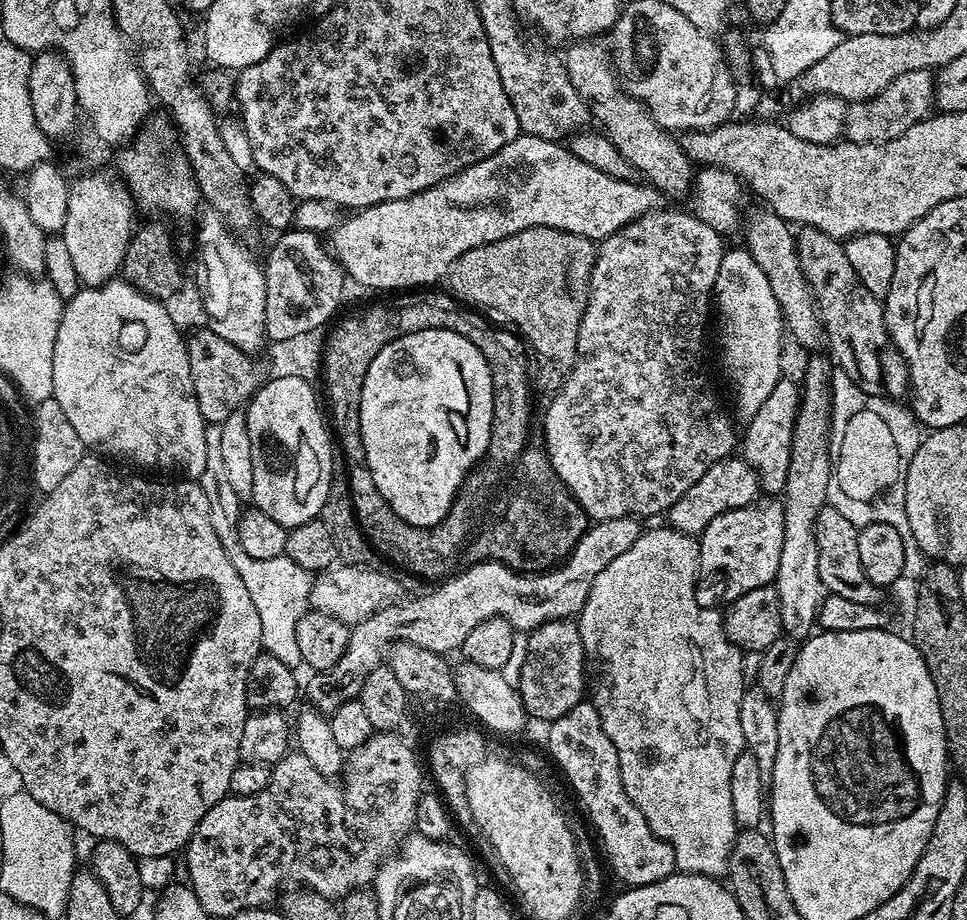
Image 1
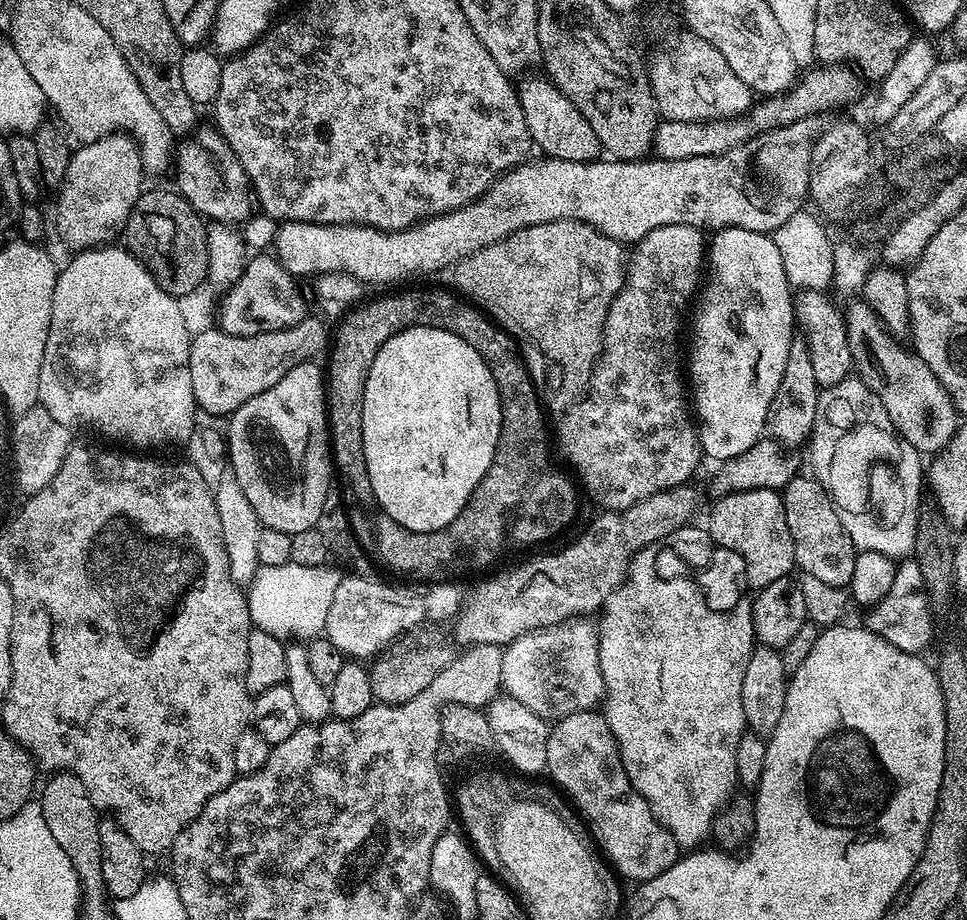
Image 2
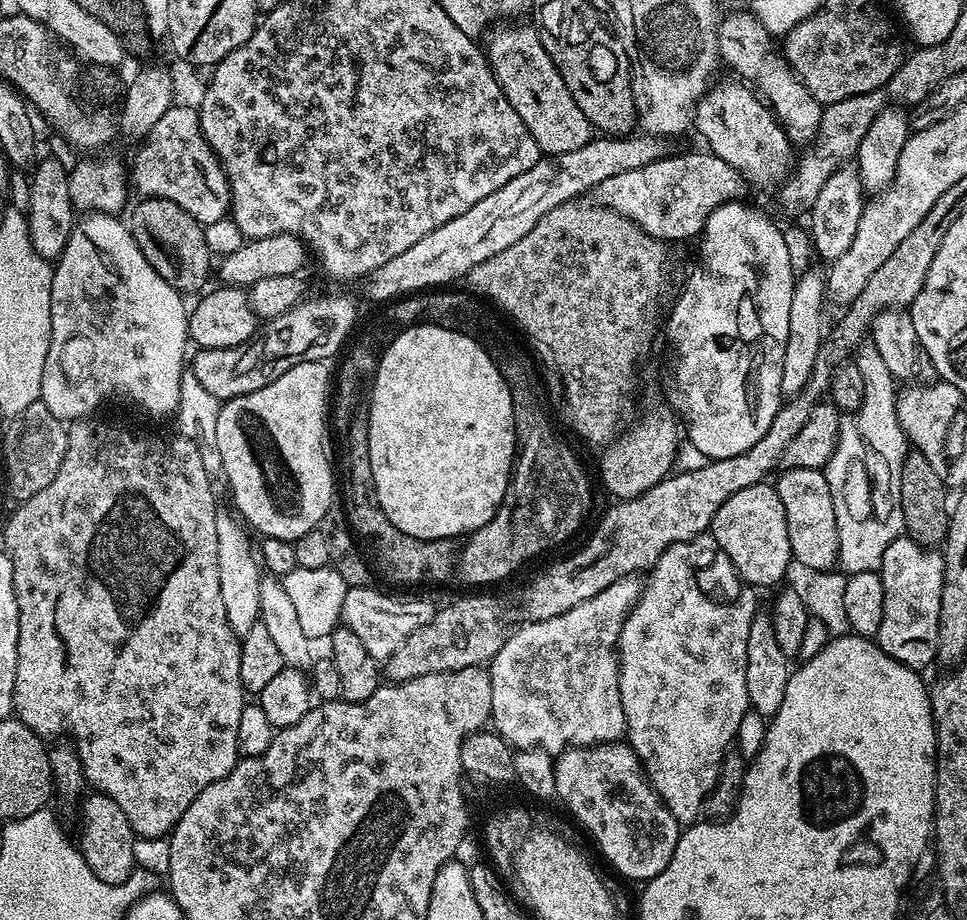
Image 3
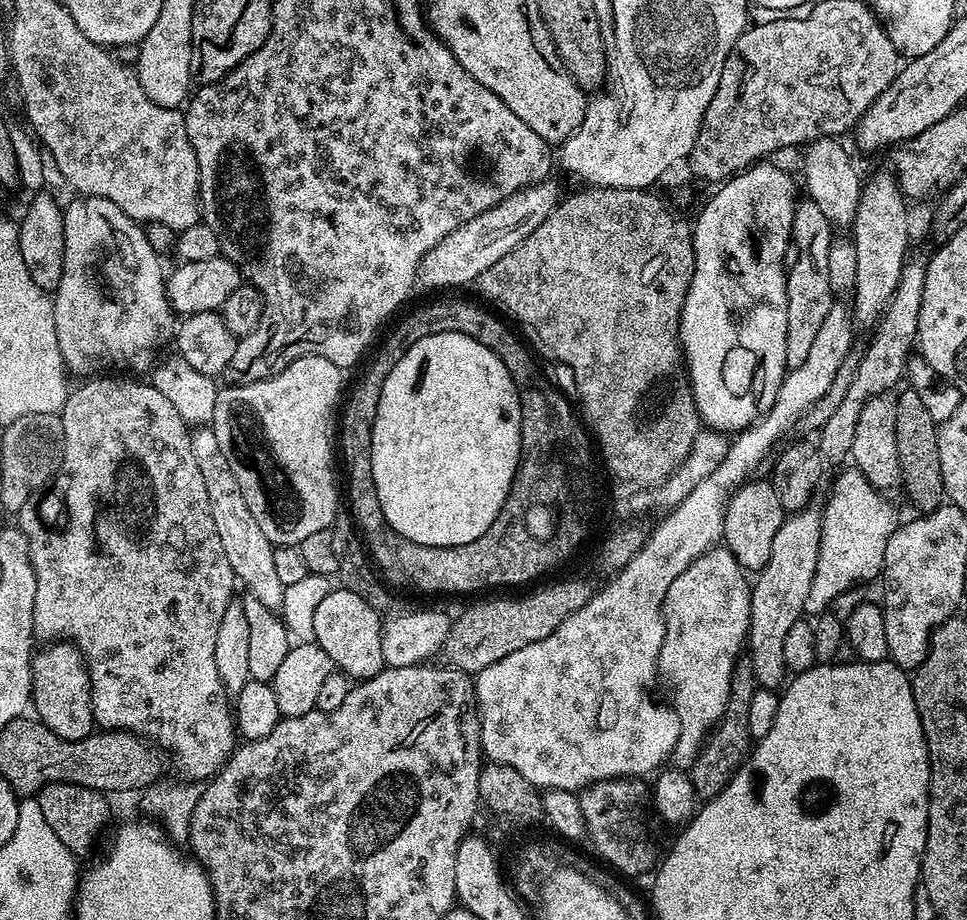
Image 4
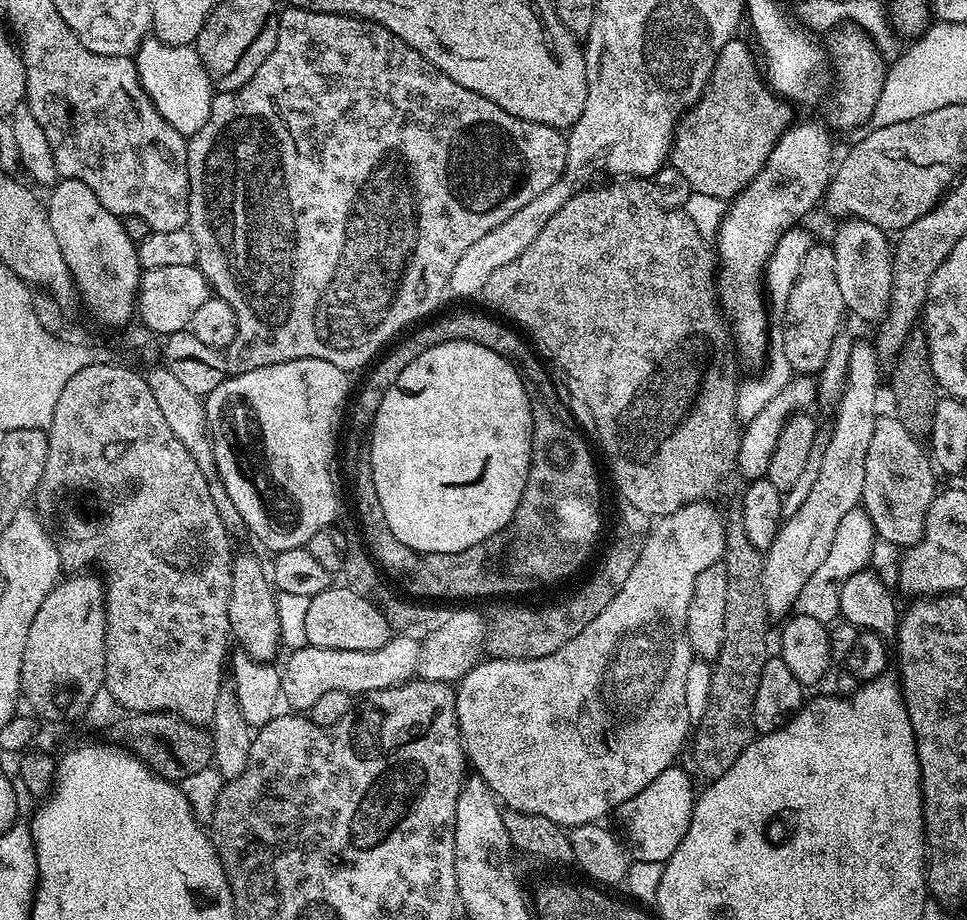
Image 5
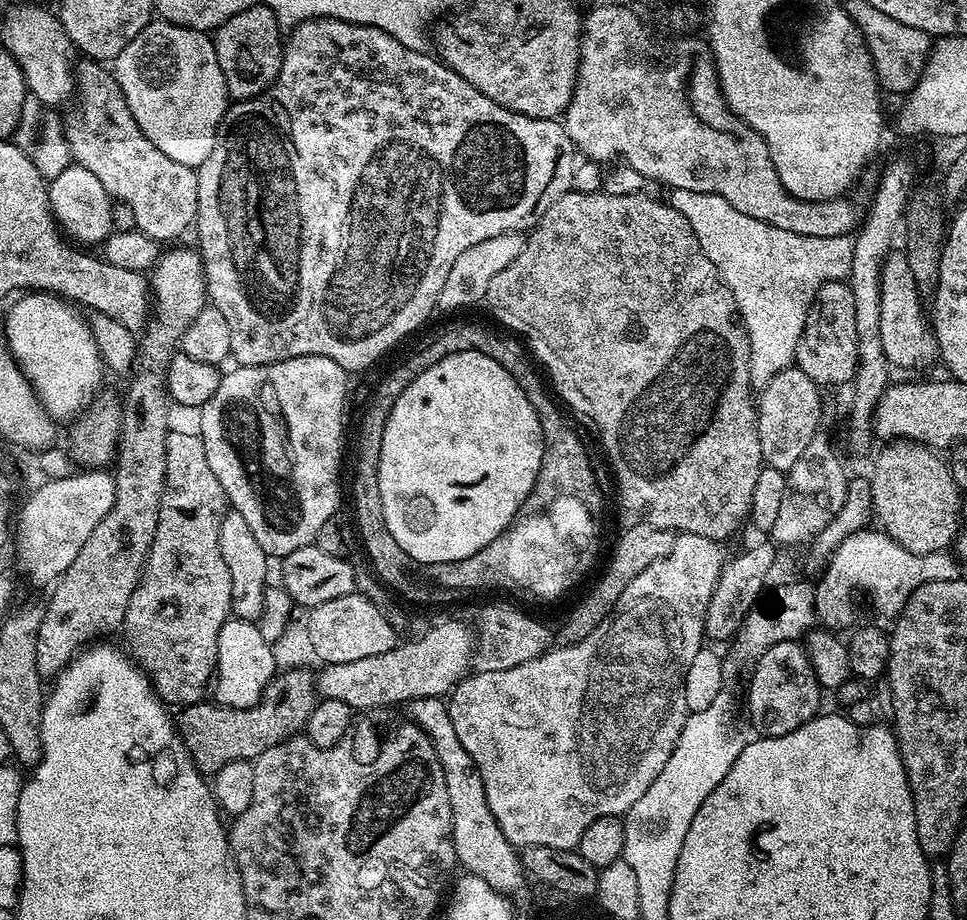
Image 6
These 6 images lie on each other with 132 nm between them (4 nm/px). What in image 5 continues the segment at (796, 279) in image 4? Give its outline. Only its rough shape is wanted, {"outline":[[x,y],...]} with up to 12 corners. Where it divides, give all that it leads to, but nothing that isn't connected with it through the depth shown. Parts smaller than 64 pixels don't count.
{"outline":[[813,243],[782,305],[793,373],[819,374],[846,309],[831,243]]}

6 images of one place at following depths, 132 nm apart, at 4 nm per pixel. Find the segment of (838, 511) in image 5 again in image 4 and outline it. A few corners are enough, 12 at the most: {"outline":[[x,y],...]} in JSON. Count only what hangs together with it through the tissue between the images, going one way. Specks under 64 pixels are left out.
{"outline":[[791,513],[755,573],[746,656],[759,687],[786,680],[805,615],[821,513]]}

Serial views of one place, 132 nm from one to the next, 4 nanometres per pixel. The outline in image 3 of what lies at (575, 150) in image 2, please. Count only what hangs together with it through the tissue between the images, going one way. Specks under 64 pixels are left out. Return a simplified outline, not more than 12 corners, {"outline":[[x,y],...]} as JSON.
{"outline":[[500,26],[486,55],[541,153],[594,129],[535,27]]}

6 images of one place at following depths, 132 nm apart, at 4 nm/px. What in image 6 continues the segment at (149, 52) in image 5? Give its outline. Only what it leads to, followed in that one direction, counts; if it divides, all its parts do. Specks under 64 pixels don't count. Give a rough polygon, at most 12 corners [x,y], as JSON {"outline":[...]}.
{"outline":[[156,18],[112,73],[162,154],[200,167],[230,103],[215,41]]}

